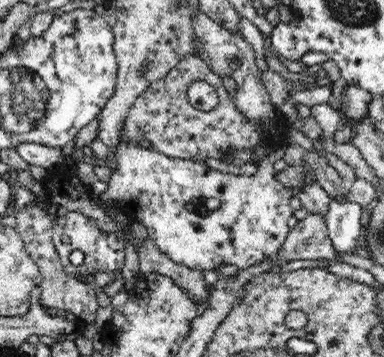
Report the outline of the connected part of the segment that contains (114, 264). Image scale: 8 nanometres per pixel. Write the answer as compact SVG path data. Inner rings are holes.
M67 212L65 215L58 217L54 222L52 241L55 248L57 248L63 268L70 275L89 274L94 276L100 271L121 273L124 262L125 242L119 240L113 233L101 232L95 222L85 217L82 213ZM75 249L79 249L84 253L83 263L77 266L69 262L69 254Z

